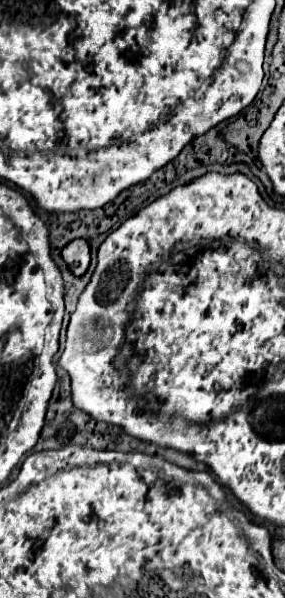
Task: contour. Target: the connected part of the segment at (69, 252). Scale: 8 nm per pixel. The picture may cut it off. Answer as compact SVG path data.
M75 239L71 241L63 251L61 251L65 263L69 265L71 273L75 277L81 277L87 267L89 267L89 243L85 239Z

